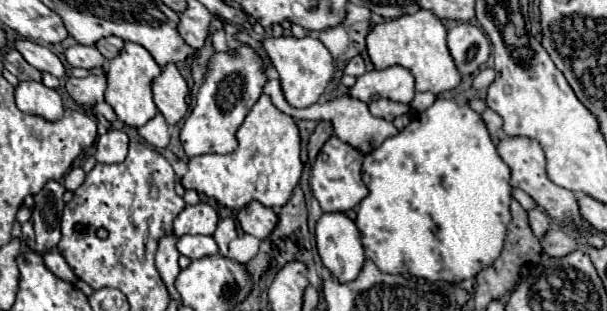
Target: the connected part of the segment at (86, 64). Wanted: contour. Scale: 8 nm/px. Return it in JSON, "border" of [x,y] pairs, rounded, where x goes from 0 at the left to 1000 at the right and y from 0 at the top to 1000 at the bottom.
{"border":[[[120,145],[107,158],[107,190],[117,215],[137,215],[137,222],[153,222],[153,215],[170,215],[173,183],[157,158],[143,145]]]}

